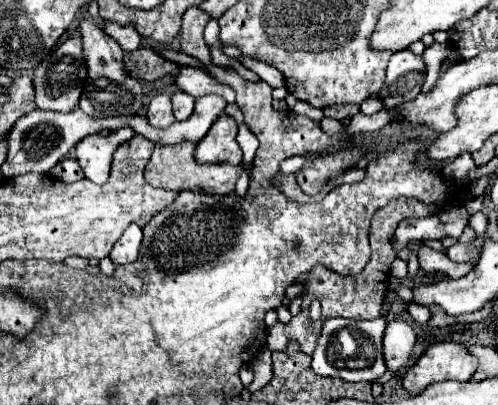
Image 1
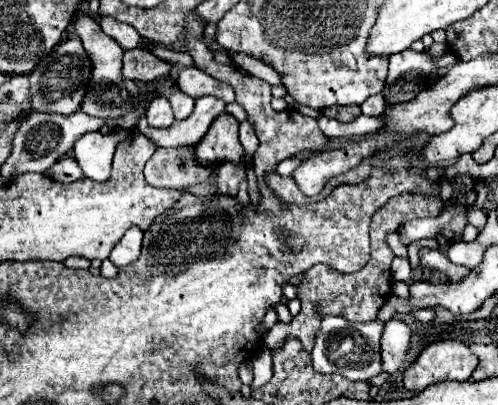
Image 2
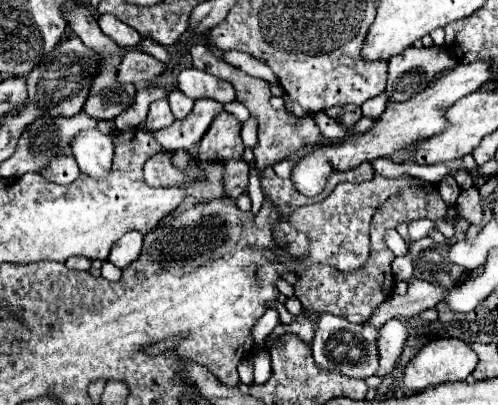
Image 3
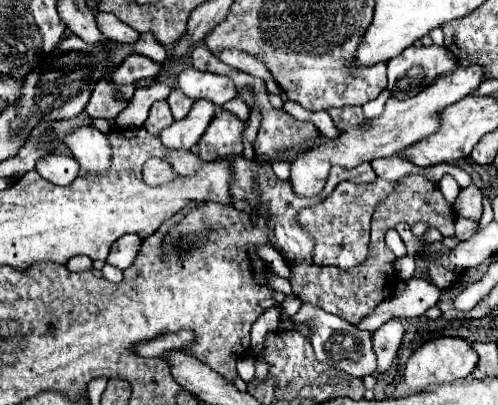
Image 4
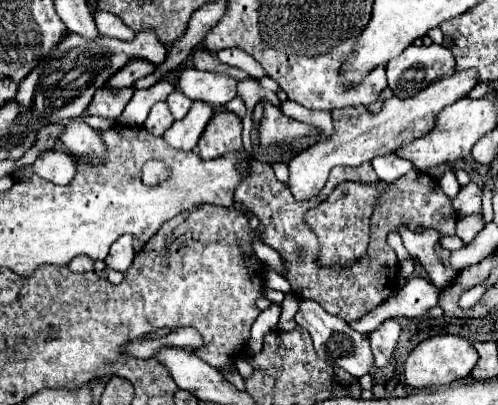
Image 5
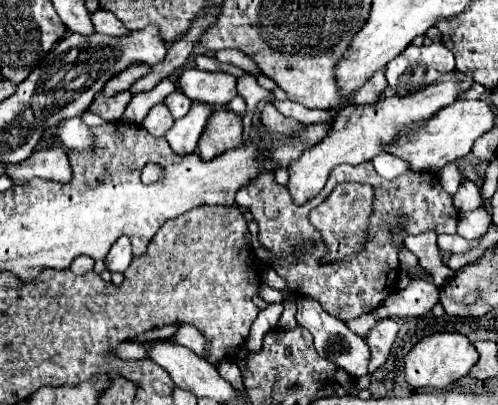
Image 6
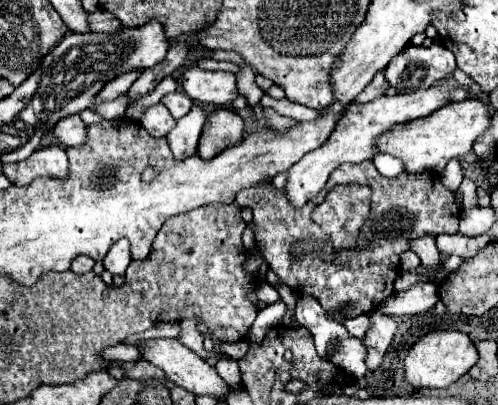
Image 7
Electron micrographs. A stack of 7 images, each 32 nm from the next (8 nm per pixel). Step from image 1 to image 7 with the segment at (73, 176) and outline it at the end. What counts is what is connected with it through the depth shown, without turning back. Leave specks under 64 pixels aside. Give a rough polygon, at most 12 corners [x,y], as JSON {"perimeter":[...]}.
{"perimeter":[[64,147],[38,148],[26,160],[4,164],[12,184],[38,176],[68,178]]}

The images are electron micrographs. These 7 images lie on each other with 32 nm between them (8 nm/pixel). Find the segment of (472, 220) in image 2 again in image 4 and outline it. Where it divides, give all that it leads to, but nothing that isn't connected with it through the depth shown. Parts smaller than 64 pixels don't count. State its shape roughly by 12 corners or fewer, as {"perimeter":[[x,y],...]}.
{"perimeter":[[462,188],[454,202],[458,216],[480,222],[482,190]]}

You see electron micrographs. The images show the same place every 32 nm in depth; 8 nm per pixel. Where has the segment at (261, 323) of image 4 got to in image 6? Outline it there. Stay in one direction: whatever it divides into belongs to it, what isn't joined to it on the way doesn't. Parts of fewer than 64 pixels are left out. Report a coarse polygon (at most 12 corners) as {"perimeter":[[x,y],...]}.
{"perimeter":[[282,304],[260,310],[246,340],[250,352],[260,350],[264,334],[276,328]]}

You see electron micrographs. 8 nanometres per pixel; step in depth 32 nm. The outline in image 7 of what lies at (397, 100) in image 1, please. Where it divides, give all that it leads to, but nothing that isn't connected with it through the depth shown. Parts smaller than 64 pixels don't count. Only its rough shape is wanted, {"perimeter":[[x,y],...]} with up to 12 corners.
{"perimeter":[[410,44],[384,76],[398,94],[448,78],[454,54]]}

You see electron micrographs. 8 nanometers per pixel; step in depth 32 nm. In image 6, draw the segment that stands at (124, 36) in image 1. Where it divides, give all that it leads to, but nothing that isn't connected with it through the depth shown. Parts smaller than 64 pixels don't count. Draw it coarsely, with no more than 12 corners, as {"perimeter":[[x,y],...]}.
{"perimeter":[[104,10],[92,14],[96,32],[118,36],[130,30]]}

